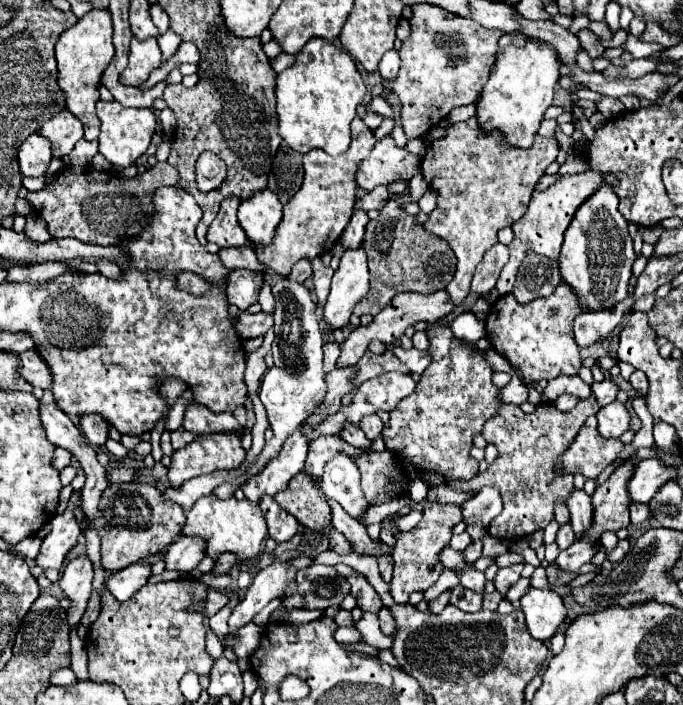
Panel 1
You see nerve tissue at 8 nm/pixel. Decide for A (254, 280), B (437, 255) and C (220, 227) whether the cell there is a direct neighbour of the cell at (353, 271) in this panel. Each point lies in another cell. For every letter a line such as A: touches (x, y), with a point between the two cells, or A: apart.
A: apart
B: touches (368, 279)
C: apart

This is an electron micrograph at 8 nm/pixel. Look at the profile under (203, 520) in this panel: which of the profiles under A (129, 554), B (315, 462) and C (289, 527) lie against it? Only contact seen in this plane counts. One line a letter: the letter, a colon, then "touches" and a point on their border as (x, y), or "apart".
A: touches (185, 523)
B: apart
C: touches (265, 519)

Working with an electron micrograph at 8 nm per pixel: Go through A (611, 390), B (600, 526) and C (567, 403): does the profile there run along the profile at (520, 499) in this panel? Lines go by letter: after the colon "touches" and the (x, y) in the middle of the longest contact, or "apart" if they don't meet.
A: touches (596, 399)
B: apart
C: touches (563, 411)

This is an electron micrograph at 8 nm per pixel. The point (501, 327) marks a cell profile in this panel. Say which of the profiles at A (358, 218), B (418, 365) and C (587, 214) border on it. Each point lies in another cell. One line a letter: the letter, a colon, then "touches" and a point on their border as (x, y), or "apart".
A: apart
B: apart
C: touches (573, 295)

